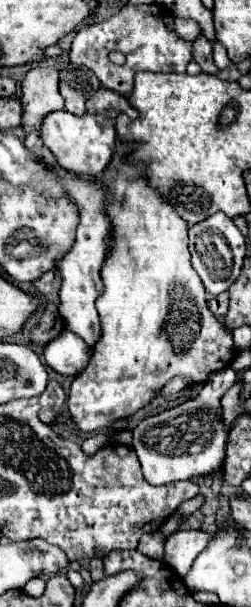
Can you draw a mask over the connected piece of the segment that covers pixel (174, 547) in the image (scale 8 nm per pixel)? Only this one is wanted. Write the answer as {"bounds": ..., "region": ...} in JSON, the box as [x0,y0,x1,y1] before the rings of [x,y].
{"bounds":[166,530,218,576],"region":[[[178,530],[166,538],[166,556],[168,564],[178,576],[188,572],[194,558],[216,538],[218,532],[204,532],[204,530]]]}

